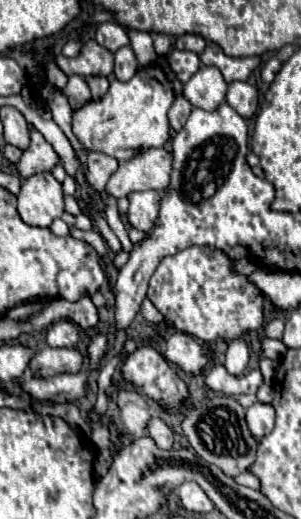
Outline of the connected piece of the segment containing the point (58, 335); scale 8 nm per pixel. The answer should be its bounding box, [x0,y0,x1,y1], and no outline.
[46,320,78,348]

